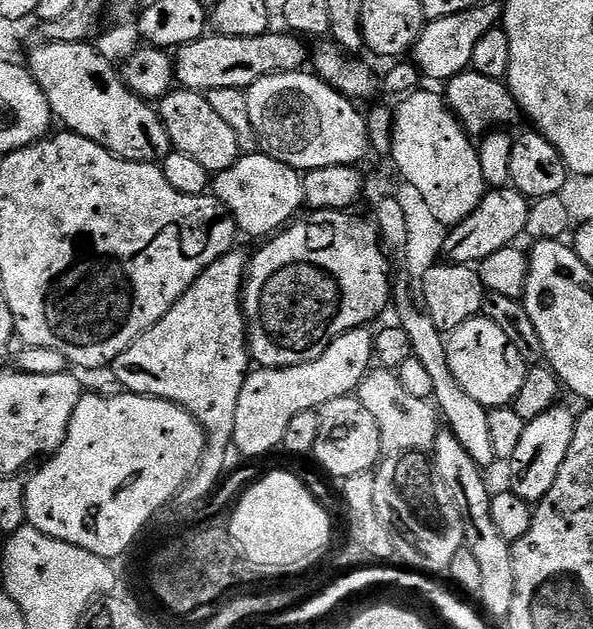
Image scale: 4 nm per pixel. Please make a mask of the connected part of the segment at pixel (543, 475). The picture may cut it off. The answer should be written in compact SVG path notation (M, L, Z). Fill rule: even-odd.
M556 405L526 422L522 440L519 441L518 448L509 460L512 473L510 490L524 500L532 503L540 502L555 483L555 477L558 476L567 450L571 447L575 427L576 414L562 405Z

